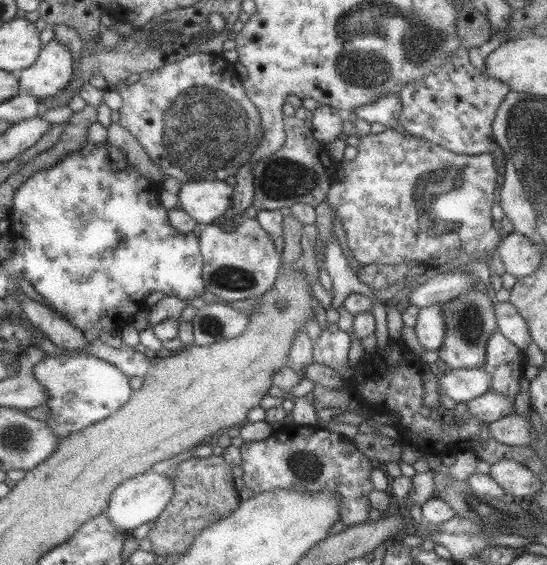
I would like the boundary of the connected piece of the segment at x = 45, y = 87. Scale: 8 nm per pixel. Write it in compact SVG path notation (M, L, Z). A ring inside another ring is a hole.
M51 40L43 45L37 61L17 74L20 90L35 99L56 96L69 84L73 76L72 57L62 46Z

